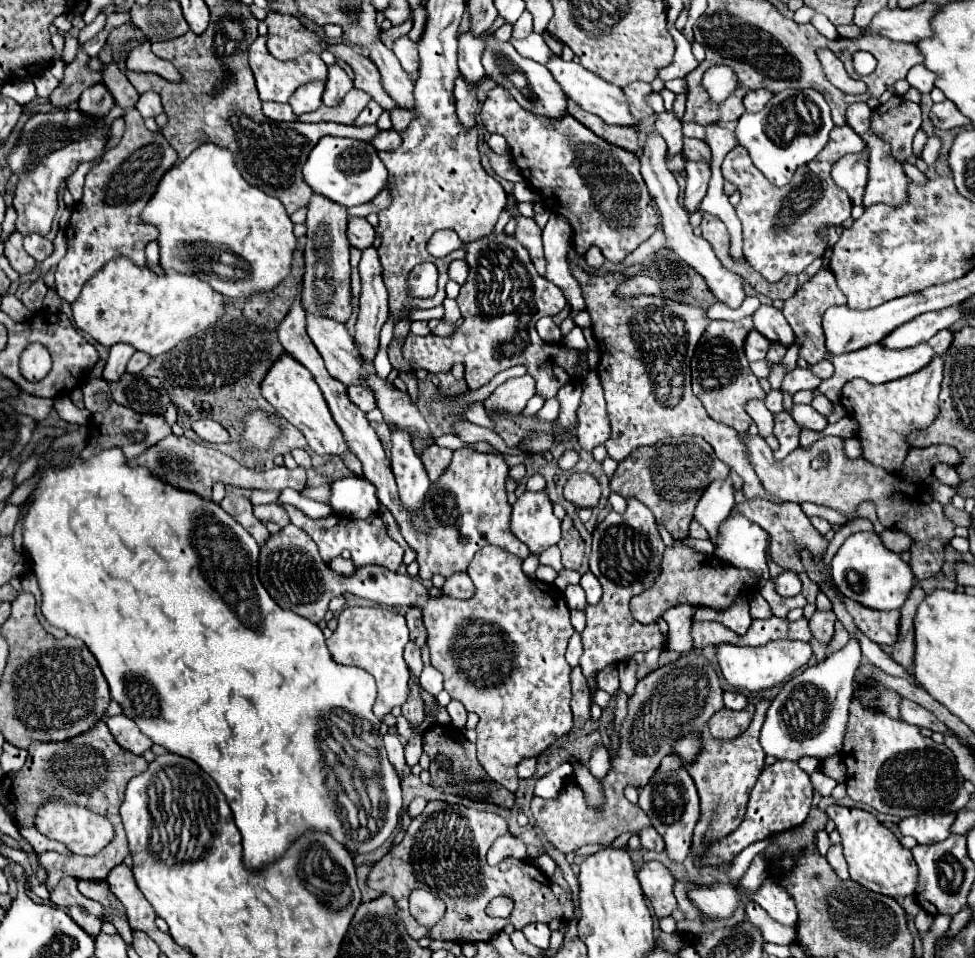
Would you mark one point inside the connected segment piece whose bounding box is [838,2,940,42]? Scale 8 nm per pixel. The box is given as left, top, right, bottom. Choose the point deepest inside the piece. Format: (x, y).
(912, 24)

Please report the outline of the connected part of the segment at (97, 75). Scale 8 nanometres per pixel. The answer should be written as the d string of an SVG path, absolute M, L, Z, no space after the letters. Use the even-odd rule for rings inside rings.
M80 48L78 54L76 54L76 58L66 66L62 84L50 96L50 102L56 108L70 106L70 102L74 102L74 100L80 98L82 90L86 90L86 88L90 88L90 86L94 86L96 82L102 80L102 72L90 70L88 62L90 62L90 56L84 54L84 50Z

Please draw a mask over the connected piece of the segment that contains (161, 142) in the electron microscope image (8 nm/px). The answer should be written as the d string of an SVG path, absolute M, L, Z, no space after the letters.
M118 62L106 64L104 84L112 92L116 104L124 110L126 130L118 146L110 148L102 158L102 164L94 166L86 174L84 196L72 210L72 220L68 226L68 250L56 268L56 292L60 298L74 302L84 284L104 268L116 256L130 258L136 266L146 266L144 248L148 242L156 240L158 230L150 224L142 224L138 220L146 200L154 194L154 184L162 178L162 172L176 162L176 150L164 140L160 132L150 132L144 126L140 112L136 110L136 102L140 92L130 84L124 72L118 68Z

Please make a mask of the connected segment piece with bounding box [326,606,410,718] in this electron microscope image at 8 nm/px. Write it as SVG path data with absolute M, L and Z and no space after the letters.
M370 606L370 608L344 608L344 612L338 616L338 628L326 642L332 658L338 664L358 666L376 678L378 696L374 702L374 714L378 718L388 714L394 706L402 706L410 696L408 686L410 670L402 658L408 640L410 640L408 626L402 614L386 610L382 606Z

